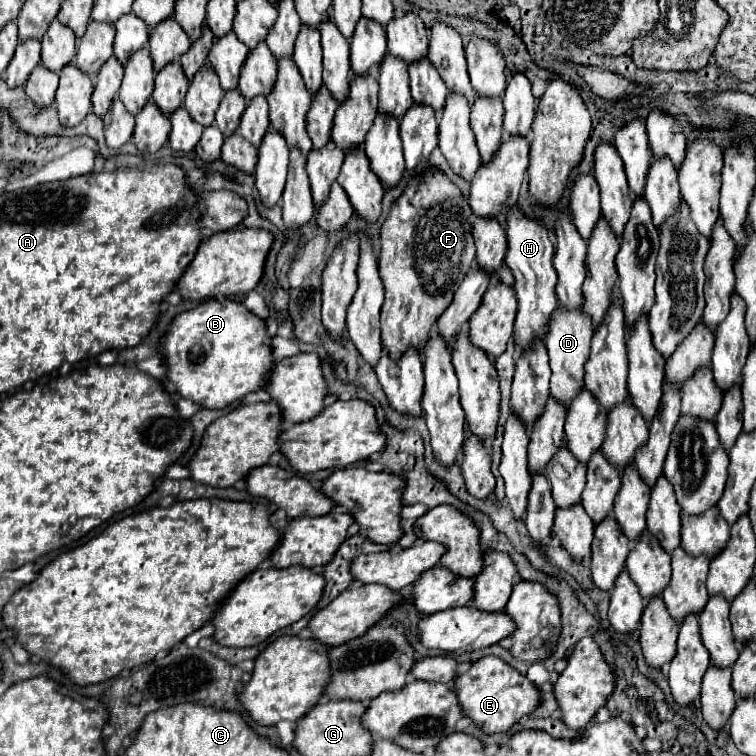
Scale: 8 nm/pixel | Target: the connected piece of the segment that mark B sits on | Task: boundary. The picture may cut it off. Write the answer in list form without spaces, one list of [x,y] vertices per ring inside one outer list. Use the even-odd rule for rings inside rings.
[[[232,298],[208,300],[194,310],[182,312],[170,324],[170,330],[162,338],[160,348],[164,350],[164,358],[168,364],[168,382],[176,388],[176,394],[188,400],[194,400],[202,408],[226,408],[246,394],[264,390],[268,384],[268,370],[276,364],[272,354],[272,336],[268,336],[266,320],[252,314],[242,302]]]

